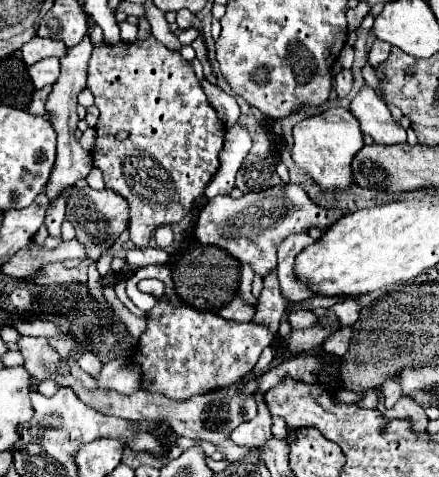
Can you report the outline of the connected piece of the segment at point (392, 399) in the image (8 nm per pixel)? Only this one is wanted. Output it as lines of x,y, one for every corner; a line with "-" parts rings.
387,380
385,384
382,385
384,396
389,396
389,402
387,401
387,406
389,404
389,409
392,408
395,403
401,398
401,386
397,384
397,380

